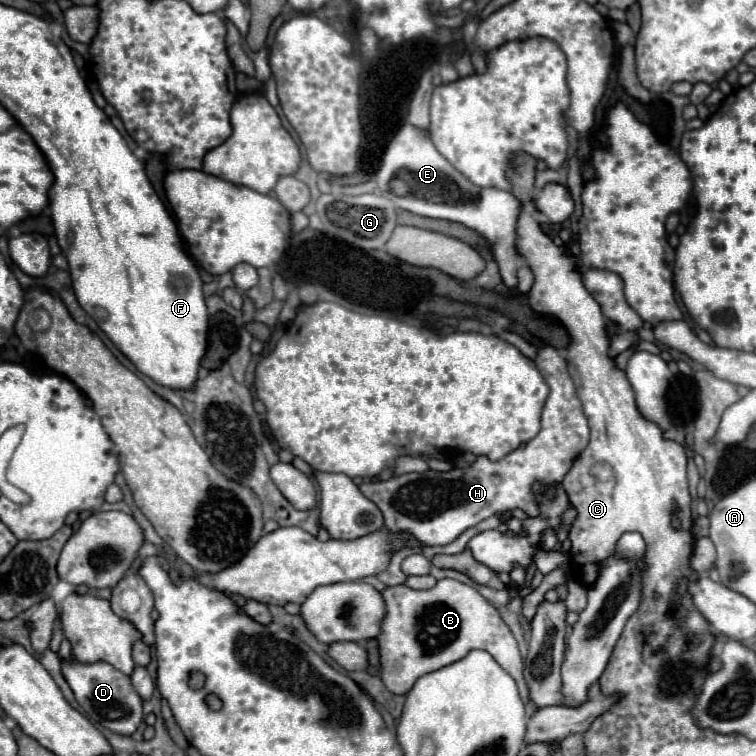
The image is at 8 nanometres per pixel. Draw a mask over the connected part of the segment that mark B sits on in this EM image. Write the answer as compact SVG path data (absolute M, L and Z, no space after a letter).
M441 579L435 587L425 591L415 591L405 585L385 587L381 597L385 601L385 615L381 619L377 643L381 681L391 693L405 695L421 675L463 659L471 649L483 649L517 681L519 693L523 701L527 701L527 689L521 677L523 661L517 641L503 623L499 611L481 597L479 591L455 579Z

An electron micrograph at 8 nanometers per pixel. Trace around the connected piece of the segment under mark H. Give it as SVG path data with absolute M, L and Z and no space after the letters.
M549 345L539 347L533 361L549 385L549 397L541 415L541 431L531 441L513 449L499 461L479 455L471 465L455 467L445 473L429 469L425 473L405 473L387 481L369 481L359 485L361 493L381 511L383 529L387 533L407 533L407 537L413 535L421 547L437 547L449 545L465 529L491 515L501 515L509 509L523 509L527 515L539 513L533 501L531 483L563 481L573 465L573 457L587 447L589 425L581 411L581 401L577 399L561 351Z

